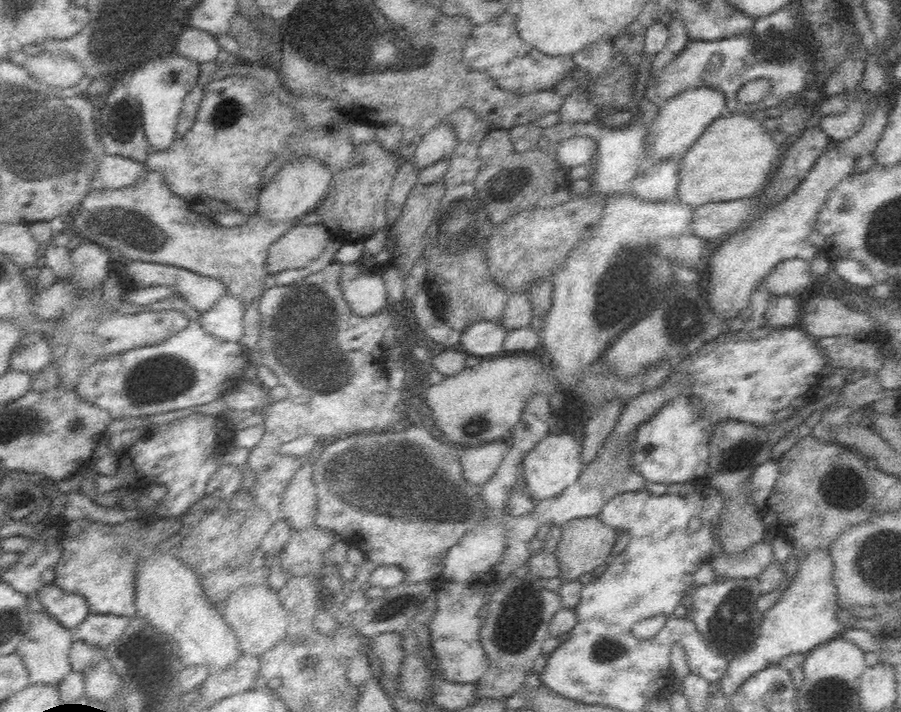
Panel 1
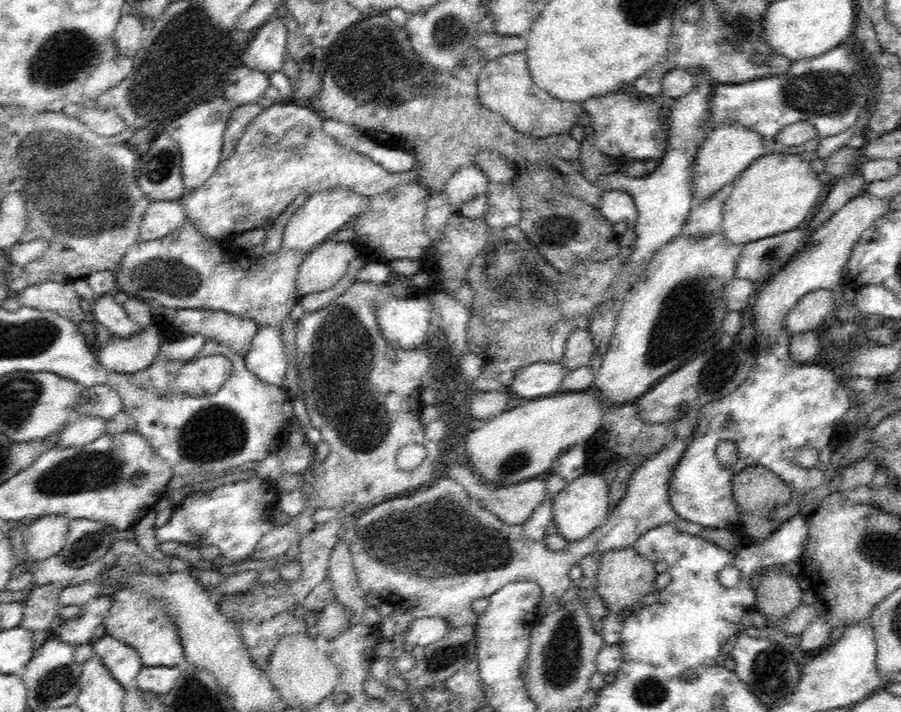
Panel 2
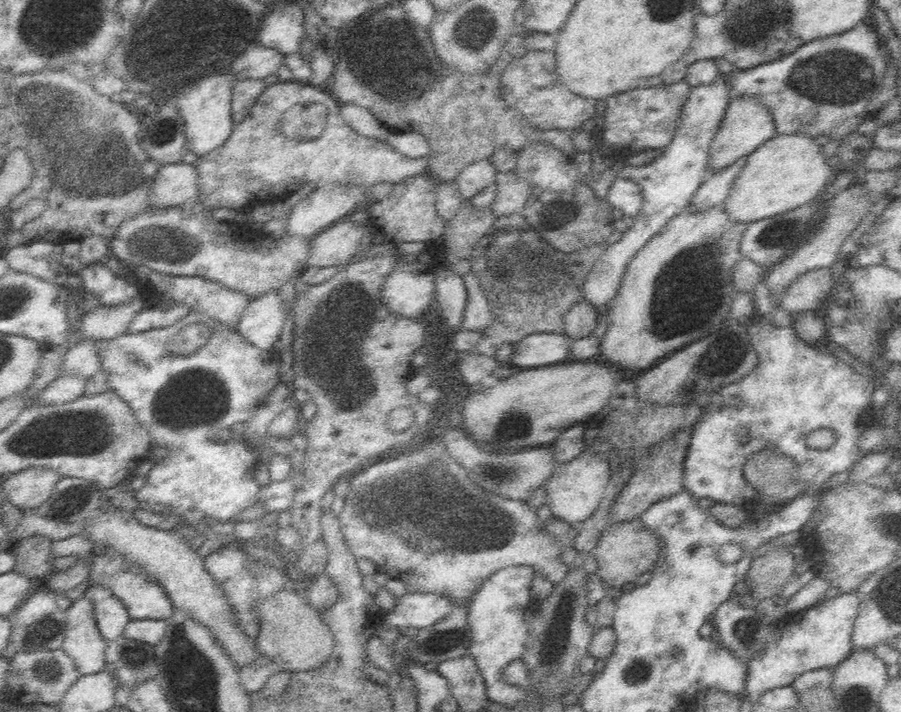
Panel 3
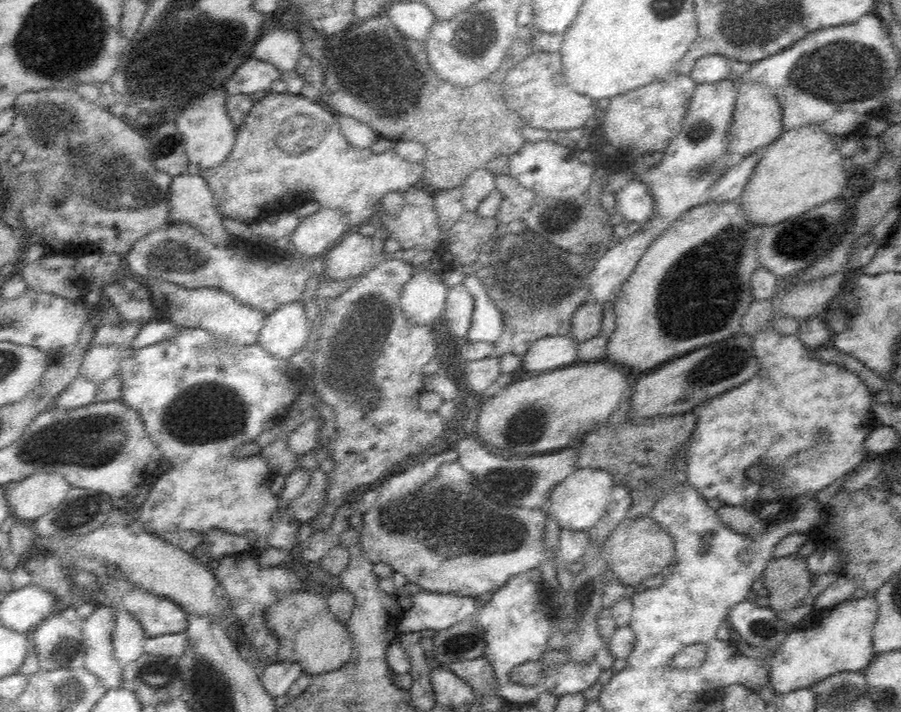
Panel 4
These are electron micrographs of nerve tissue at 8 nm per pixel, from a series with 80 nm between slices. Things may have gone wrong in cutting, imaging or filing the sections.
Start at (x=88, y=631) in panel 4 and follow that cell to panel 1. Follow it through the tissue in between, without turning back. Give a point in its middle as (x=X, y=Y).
(x=46, y=649)

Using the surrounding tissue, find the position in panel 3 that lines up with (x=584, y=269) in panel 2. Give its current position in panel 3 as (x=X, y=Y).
(x=581, y=247)

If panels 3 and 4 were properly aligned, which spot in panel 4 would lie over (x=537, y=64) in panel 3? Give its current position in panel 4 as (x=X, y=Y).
(x=541, y=63)

